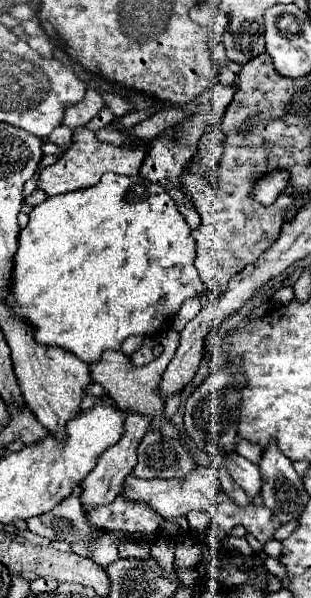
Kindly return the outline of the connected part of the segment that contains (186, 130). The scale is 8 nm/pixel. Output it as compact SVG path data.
M217 83L217 85L213 85L209 91L197 95L197 99L193 99L193 101L189 101L189 103L185 103L185 105L177 105L175 109L189 113L187 119L185 119L185 123L177 123L177 125L173 125L171 129L165 129L163 133L159 133L159 135L151 141L149 153L147 153L147 157L145 157L145 161L143 161L141 169L139 169L141 177L145 177L145 179L149 179L151 183L163 187L163 189L173 197L173 201L177 203L177 209L181 211L181 215L185 217L185 221L189 223L191 229L195 229L201 221L199 221L199 213L195 211L195 207L193 207L193 203L189 201L189 197L183 195L183 187L181 187L181 183L179 183L179 177L181 177L181 173L183 173L183 169L185 169L185 163L197 153L197 143L199 143L199 139L203 137L203 133L205 133L213 123L219 123L219 121L223 119L225 109L227 109L227 105L231 103L233 95L235 95L235 83L233 83L233 85L221 85L221 83Z

